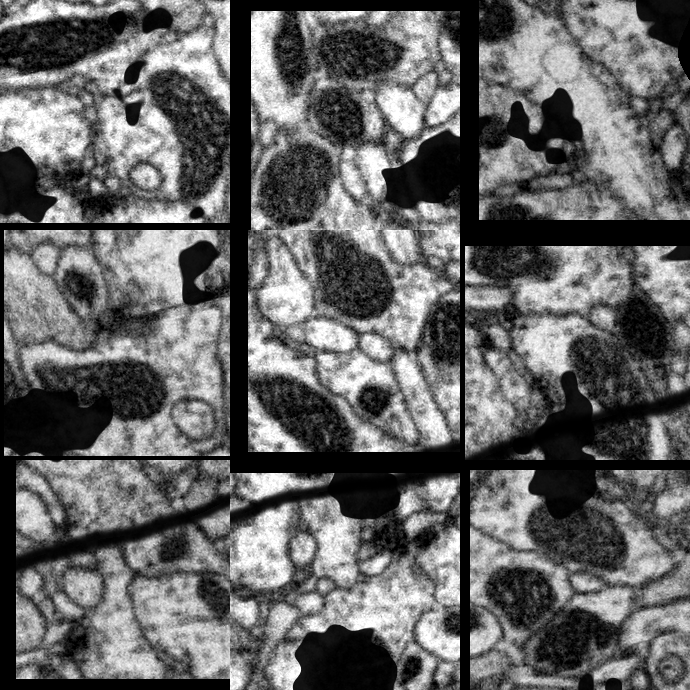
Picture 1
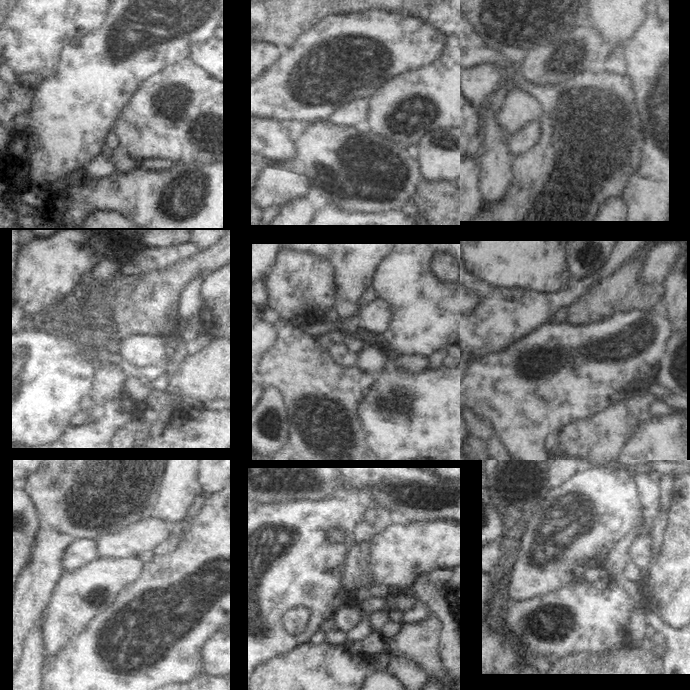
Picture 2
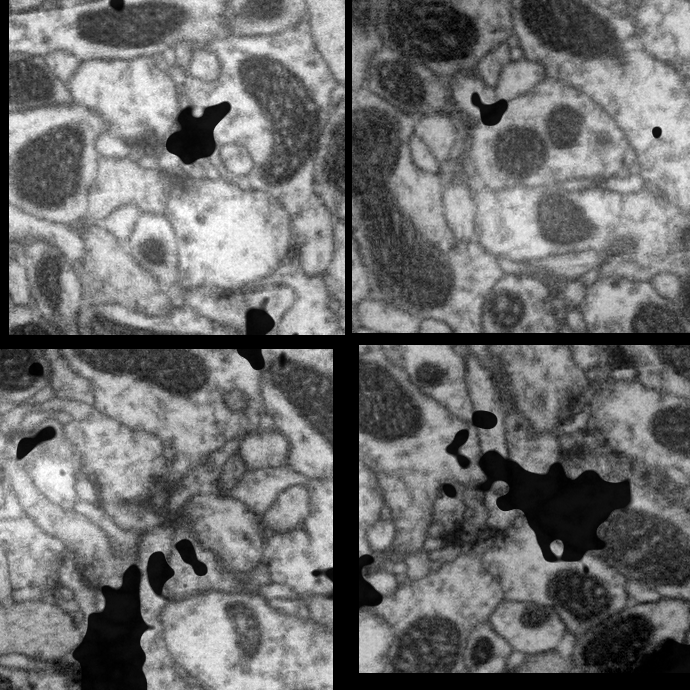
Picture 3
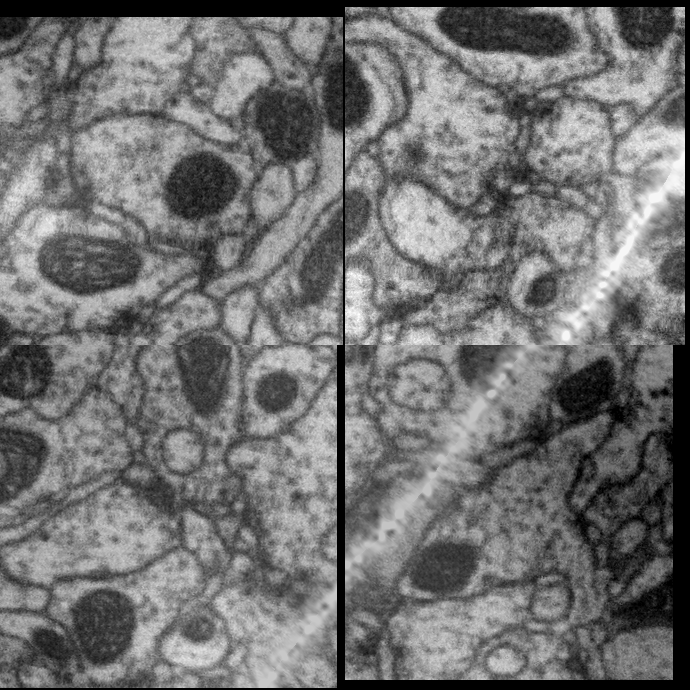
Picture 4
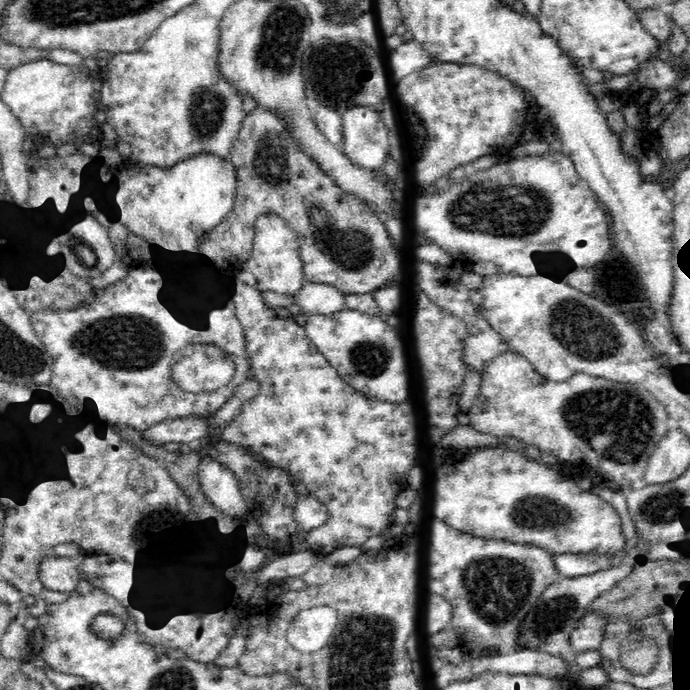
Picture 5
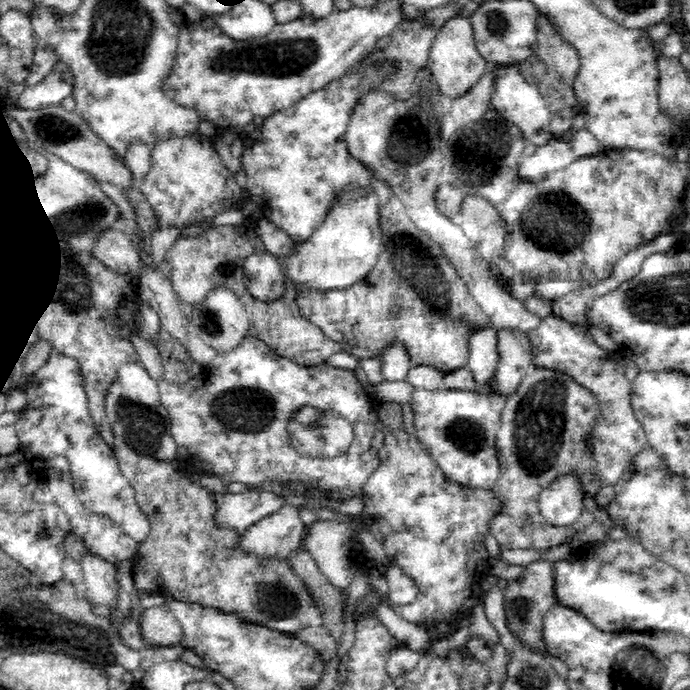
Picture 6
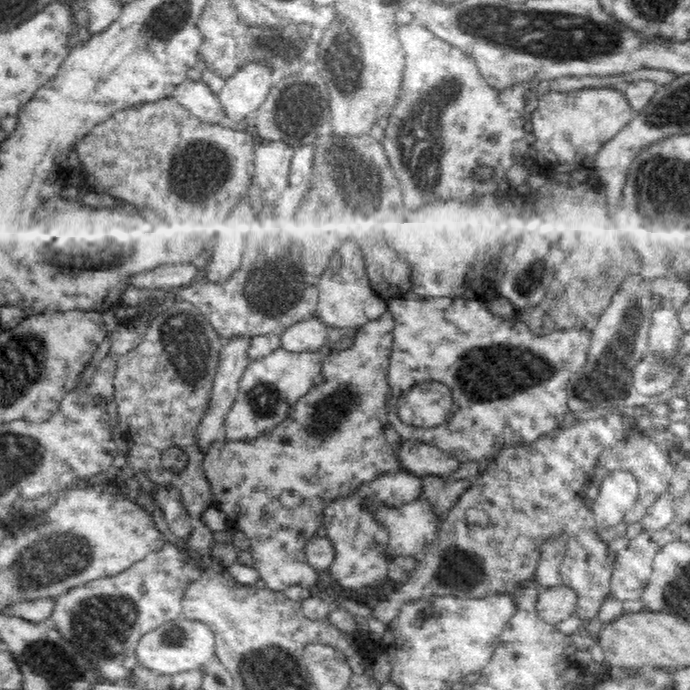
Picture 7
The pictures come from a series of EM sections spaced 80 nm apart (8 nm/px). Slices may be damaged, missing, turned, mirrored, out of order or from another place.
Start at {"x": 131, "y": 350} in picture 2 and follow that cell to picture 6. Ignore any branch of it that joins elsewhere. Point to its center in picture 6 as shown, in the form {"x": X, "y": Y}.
{"x": 160, "y": 625}

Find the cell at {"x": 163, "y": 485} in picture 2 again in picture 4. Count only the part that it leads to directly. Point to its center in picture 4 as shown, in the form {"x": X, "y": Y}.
{"x": 357, "y": 314}

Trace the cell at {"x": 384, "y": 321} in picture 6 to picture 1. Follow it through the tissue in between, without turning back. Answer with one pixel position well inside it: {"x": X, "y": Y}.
{"x": 298, "y": 207}

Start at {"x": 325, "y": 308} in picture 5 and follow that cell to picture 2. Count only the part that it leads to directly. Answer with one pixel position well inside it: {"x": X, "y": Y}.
{"x": 145, "y": 535}

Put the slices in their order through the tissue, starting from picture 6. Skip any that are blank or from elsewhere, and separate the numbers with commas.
6, 4, 5, 7, 1, 3, 2

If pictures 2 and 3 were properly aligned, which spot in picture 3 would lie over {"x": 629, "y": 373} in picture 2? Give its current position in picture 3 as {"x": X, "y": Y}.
{"x": 87, "y": 374}

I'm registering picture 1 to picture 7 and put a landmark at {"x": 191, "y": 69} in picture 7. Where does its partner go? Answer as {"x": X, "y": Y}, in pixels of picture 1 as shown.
{"x": 447, "y": 75}

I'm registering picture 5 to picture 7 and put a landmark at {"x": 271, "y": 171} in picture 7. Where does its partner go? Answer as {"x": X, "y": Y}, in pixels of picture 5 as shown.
{"x": 370, "y": 128}

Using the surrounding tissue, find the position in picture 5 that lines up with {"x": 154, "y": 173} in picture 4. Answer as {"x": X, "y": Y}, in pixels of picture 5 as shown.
{"x": 438, "y": 124}

